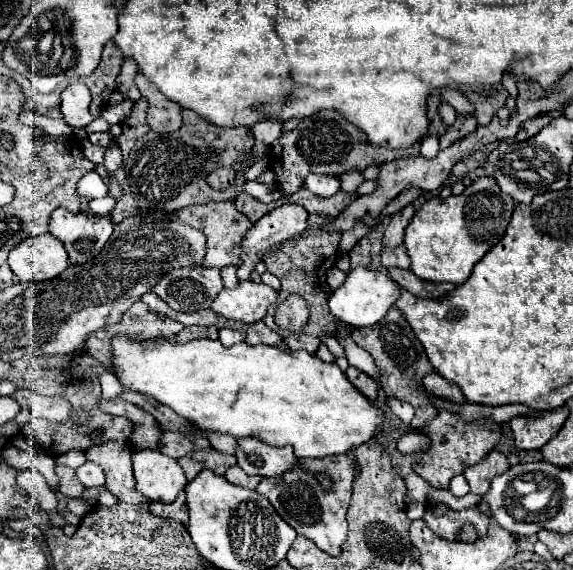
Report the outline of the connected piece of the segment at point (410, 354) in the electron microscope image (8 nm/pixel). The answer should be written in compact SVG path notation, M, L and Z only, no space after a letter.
M391 308L385 314L385 318L379 320L375 326L353 328L353 340L357 346L365 348L375 358L381 370L381 388L385 390L385 394L405 400L415 408L415 418L411 422L413 428L421 428L423 424L435 418L437 408L431 402L431 396L427 394L427 390L423 388L423 378L433 372L433 366L429 364L421 342L415 338L411 326L405 322L403 314L397 308Z

